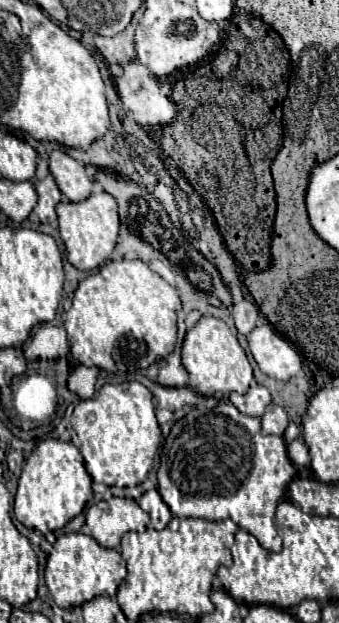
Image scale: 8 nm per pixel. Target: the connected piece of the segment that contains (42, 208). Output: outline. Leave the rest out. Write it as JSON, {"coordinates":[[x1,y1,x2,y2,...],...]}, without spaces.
{"coordinates":[[52,175,40,179,36,183,36,193,38,193,38,205,34,207,36,215,40,217,42,223,50,223,50,225,56,225,56,205,58,201,62,199,62,193,54,181]]}

